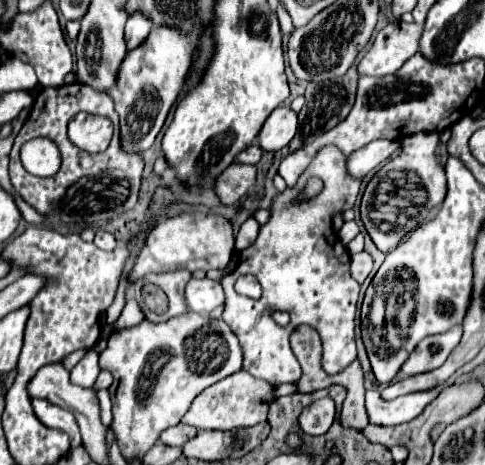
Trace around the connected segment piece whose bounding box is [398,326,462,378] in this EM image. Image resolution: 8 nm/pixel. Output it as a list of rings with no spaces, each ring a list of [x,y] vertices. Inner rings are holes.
[[[454,326],[444,334],[424,338],[400,368],[398,378],[408,378],[440,368],[450,356],[450,352],[460,344],[460,338],[462,338],[462,326]]]

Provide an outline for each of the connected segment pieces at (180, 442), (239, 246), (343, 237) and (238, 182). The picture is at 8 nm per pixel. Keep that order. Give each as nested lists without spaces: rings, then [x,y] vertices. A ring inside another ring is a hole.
[[[178,424],[178,426],[172,426],[168,430],[164,430],[158,438],[158,442],[166,444],[166,446],[184,446],[184,442],[188,442],[188,438],[194,438],[198,430],[192,430],[192,426],[184,426],[184,424]]]
[[[248,218],[248,220],[242,224],[242,228],[240,228],[238,236],[236,236],[236,252],[242,252],[244,248],[248,248],[248,246],[256,240],[258,228],[260,228],[260,224],[258,224],[254,218]]]
[[[354,220],[346,221],[338,232],[338,238],[340,238],[340,242],[346,246],[359,232],[360,228]]]
[[[230,164],[222,174],[216,176],[214,192],[226,206],[238,202],[248,188],[256,182],[256,168],[250,164]]]

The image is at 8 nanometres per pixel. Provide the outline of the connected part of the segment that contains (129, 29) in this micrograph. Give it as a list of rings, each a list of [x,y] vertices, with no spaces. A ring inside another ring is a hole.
[[[134,12],[130,18],[128,18],[128,24],[126,24],[126,38],[128,38],[128,50],[136,48],[140,42],[144,42],[144,38],[148,36],[148,32],[152,30],[154,22],[150,16],[142,14],[142,12]]]

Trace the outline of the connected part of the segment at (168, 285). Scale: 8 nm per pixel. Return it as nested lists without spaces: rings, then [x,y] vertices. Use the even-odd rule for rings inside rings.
[[[184,268],[162,272],[162,274],[148,274],[148,276],[144,276],[144,282],[152,282],[152,284],[160,286],[168,294],[168,300],[170,300],[168,312],[162,314],[162,316],[150,312],[148,308],[142,308],[146,320],[150,320],[150,322],[164,322],[168,318],[186,314],[188,306],[184,306],[184,286],[186,286],[188,280],[190,280],[190,272],[184,270]]]

